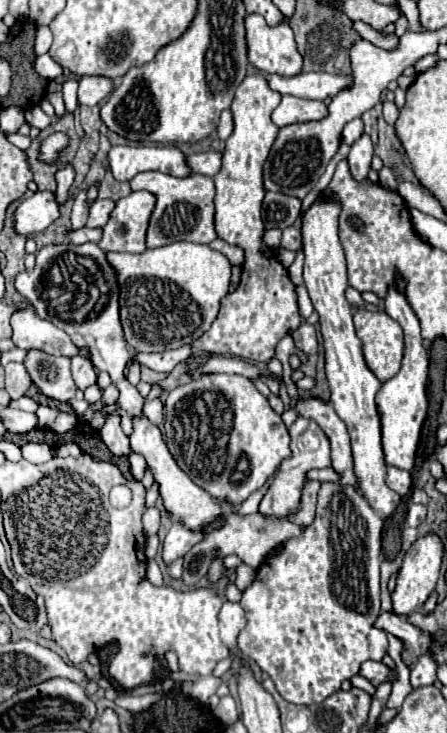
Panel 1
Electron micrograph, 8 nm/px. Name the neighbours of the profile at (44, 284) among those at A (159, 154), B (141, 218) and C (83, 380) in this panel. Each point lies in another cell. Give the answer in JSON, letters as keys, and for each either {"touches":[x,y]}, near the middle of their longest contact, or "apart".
{"A":"apart","B":{"touches":[101,248]},"C":{"touches":[93,363]}}

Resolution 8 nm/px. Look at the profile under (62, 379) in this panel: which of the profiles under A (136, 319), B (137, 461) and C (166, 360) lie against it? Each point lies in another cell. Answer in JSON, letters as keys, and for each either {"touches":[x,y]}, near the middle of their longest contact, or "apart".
{"A":"apart","B":"apart","C":"apart"}

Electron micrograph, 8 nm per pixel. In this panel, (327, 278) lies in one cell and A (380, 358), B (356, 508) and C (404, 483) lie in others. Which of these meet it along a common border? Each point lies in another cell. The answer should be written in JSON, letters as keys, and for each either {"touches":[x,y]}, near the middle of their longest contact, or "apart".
{"A":{"touches":[362,349]},"B":{"touches":[370,505]},"C":{"touches":[390,487]}}

